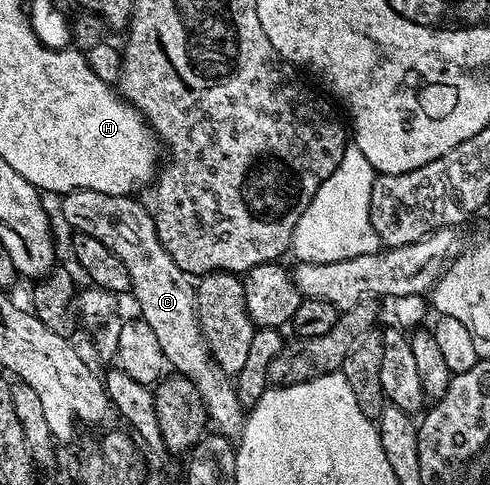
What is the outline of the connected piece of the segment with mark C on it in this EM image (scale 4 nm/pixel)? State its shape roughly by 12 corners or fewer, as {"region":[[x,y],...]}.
{"region":[[79,189],[75,233],[129,271],[164,362],[235,435],[245,406],[199,332],[192,278],[161,247],[146,205]]}

